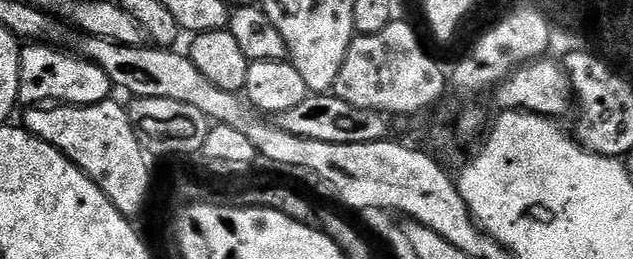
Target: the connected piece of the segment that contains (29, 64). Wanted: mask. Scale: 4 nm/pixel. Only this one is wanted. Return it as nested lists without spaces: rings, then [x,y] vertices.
[[[26,45],[21,48],[19,104],[26,107],[50,104],[83,107],[103,103],[111,95],[112,84],[108,73],[104,73],[104,69],[95,63],[89,63],[69,50],[49,45]]]

